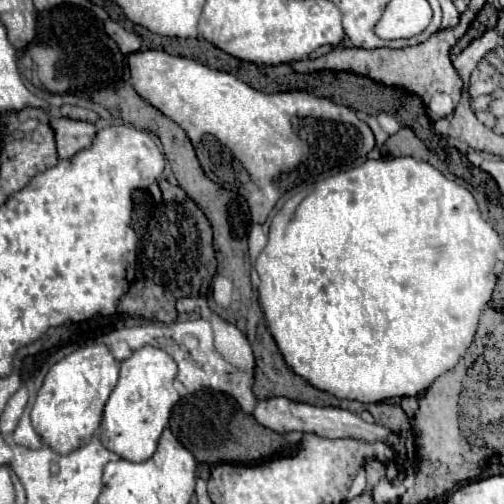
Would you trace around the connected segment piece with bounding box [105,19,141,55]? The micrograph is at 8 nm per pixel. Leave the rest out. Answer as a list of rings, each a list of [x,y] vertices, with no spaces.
[[[107,19],[105,21],[105,31],[119,45],[119,49],[121,49],[123,55],[129,55],[129,53],[135,53],[135,51],[141,49],[141,39],[133,31],[123,29],[117,21]]]

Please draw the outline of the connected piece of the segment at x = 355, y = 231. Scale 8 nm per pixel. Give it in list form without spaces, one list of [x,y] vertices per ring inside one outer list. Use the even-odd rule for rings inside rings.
[[[359,113],[359,117],[371,127],[371,131],[375,133],[375,139],[377,139],[377,147],[375,147],[371,152],[369,152],[365,157],[361,157],[353,162],[353,165],[348,168],[343,169],[332,169],[331,171],[326,171],[321,175],[314,177],[313,179],[308,179],[298,185],[291,191],[289,199],[286,201],[280,212],[274,217],[268,236],[267,247],[261,251],[261,255],[257,257],[255,261],[255,269],[257,269],[257,275],[259,275],[259,301],[261,301],[261,309],[265,313],[265,319],[267,319],[267,325],[269,325],[269,331],[273,335],[273,339],[277,341],[277,347],[281,351],[281,355],[285,357],[285,363],[303,379],[307,379],[313,387],[321,389],[321,391],[327,391],[331,395],[335,395],[337,399],[351,399],[351,401],[361,401],[361,403],[377,403],[377,401],[385,401],[385,399],[391,399],[391,397],[415,397],[419,393],[423,393],[439,375],[443,375],[445,371],[453,369],[455,363],[463,357],[463,353],[469,349],[469,345],[473,343],[473,337],[475,337],[475,329],[477,329],[477,321],[479,321],[479,315],[483,311],[483,307],[489,303],[491,299],[491,293],[495,289],[495,253],[497,249],[501,247],[501,237],[497,235],[497,231],[493,229],[491,223],[487,223],[483,217],[481,217],[481,211],[475,203],[475,197],[471,195],[471,191],[467,187],[463,187],[461,183],[457,183],[455,179],[449,179],[445,177],[439,169],[435,169],[433,165],[429,165],[427,161],[417,161],[415,157],[395,157],[395,158],[385,158],[380,154],[379,147],[385,143],[385,139],[389,137],[377,123],[377,119],[373,115],[367,115],[367,113]]]

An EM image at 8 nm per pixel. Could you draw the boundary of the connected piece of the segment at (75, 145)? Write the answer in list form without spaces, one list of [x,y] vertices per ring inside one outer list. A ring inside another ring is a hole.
[[[57,117],[51,121],[55,129],[59,159],[71,159],[75,153],[91,147],[97,135],[97,125],[87,121],[75,121],[67,117]]]

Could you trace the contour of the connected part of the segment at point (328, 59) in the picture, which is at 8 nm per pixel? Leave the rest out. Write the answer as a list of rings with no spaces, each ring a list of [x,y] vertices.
[[[457,23],[455,27],[447,27],[447,29],[437,31],[425,43],[419,43],[419,45],[407,47],[407,49],[383,47],[383,49],[371,49],[369,51],[369,49],[357,49],[357,47],[351,47],[351,49],[337,47],[337,49],[329,51],[327,55],[319,57],[315,61],[309,61],[309,59],[307,61],[295,61],[293,69],[297,73],[311,73],[311,71],[321,71],[321,69],[353,71],[353,73],[371,77],[373,81],[379,81],[383,85],[403,87],[403,89],[419,95],[425,105],[429,105],[429,101],[435,93],[445,93],[453,99],[453,103],[459,103],[461,93],[463,93],[463,81],[461,81],[461,75],[457,73],[457,69],[451,63],[451,49],[465,35],[467,27],[469,27],[469,23]]]

